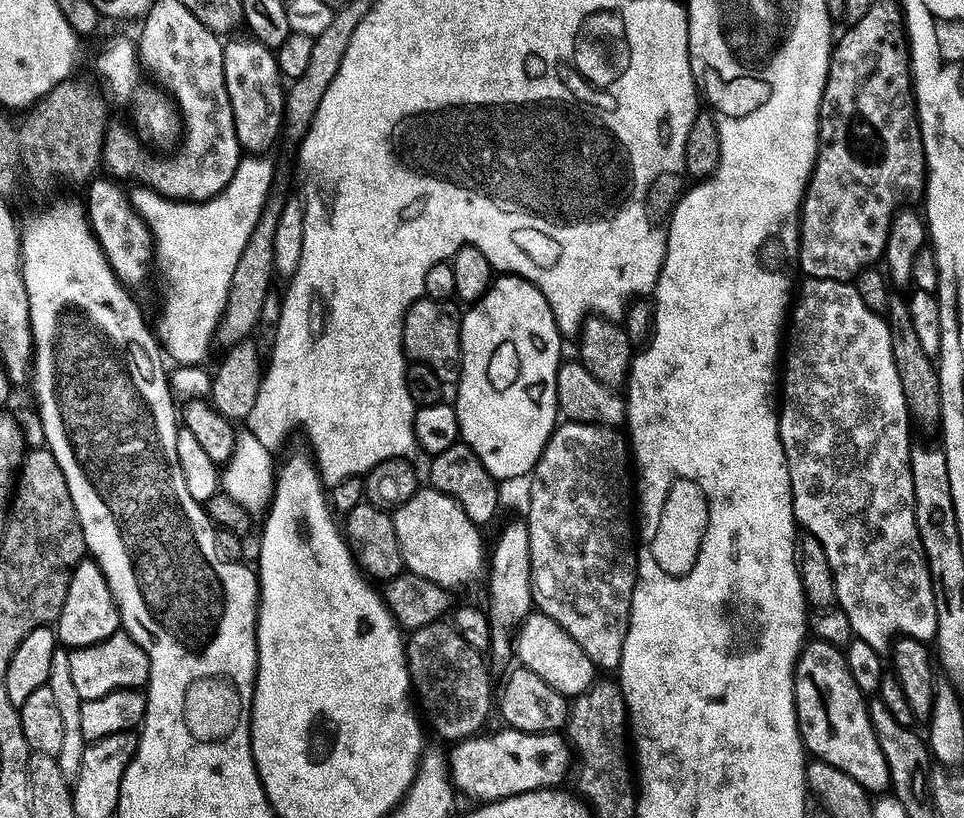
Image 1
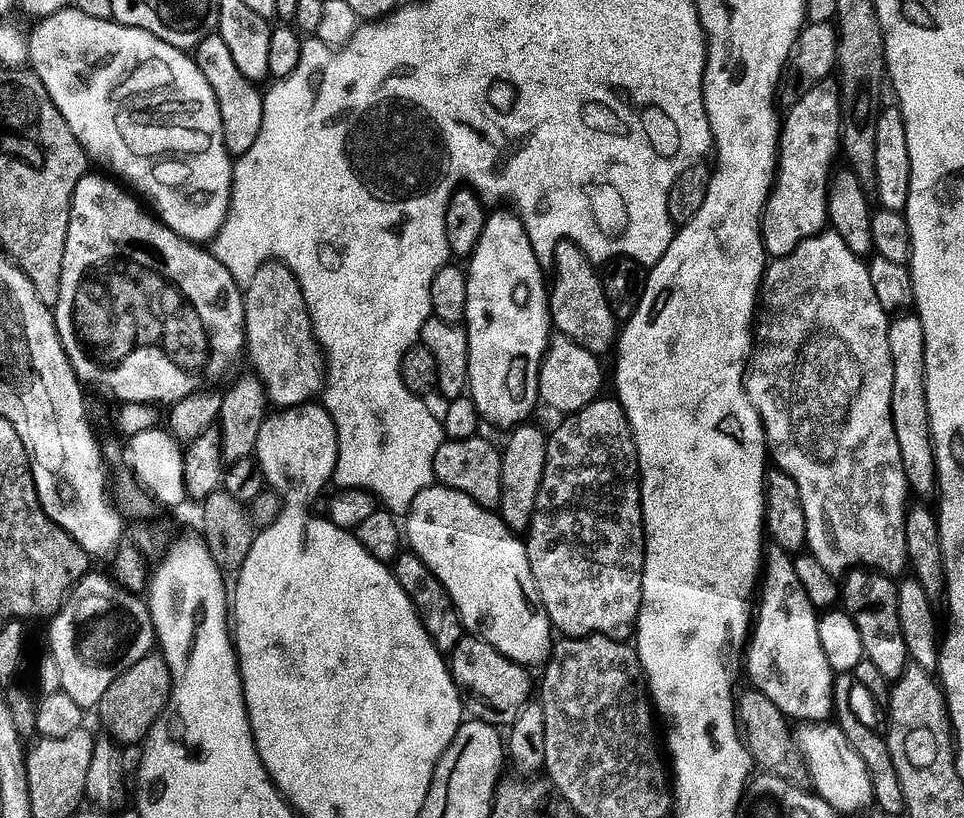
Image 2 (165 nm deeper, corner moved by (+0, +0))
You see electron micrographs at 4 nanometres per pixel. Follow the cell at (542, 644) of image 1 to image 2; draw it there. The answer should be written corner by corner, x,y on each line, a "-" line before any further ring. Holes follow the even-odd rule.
439,486
427,488
414,498
412,509
406,514
406,544
418,558
422,558
422,562
426,562
438,582
446,586
454,606
460,611
465,629
471,635
480,637
516,664
547,665
554,647
554,629
530,570
528,545
504,525
495,511
478,506
478,502
458,490

